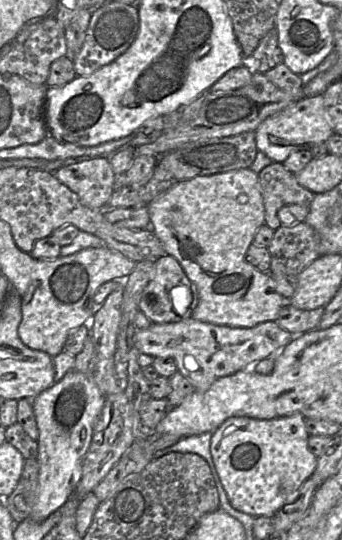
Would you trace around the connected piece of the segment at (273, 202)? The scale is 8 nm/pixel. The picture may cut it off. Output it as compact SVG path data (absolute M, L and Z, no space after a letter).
M272 162L259 174L259 188L265 210L265 224L276 231L281 227L278 211L291 204L309 204L315 194L298 183L296 174L280 162Z

